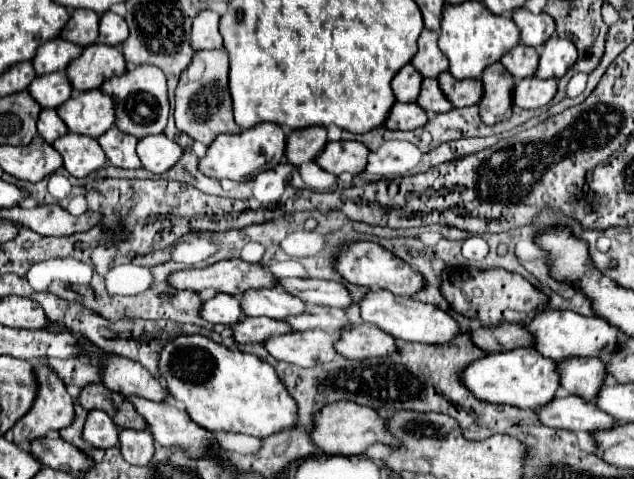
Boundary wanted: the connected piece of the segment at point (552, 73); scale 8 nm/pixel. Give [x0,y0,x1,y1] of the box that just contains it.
[536,38,578,80]

